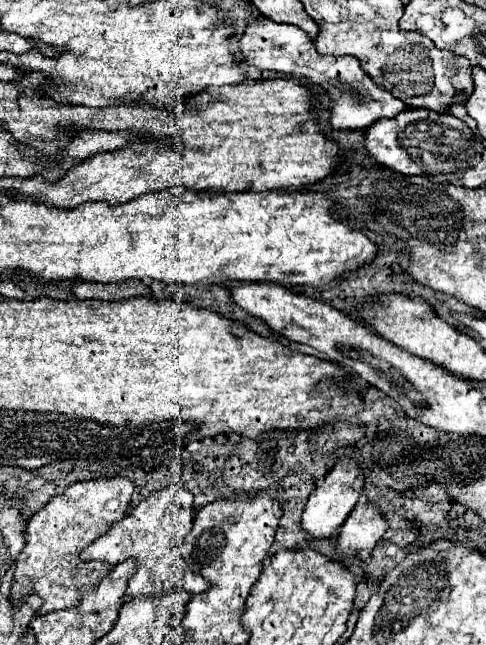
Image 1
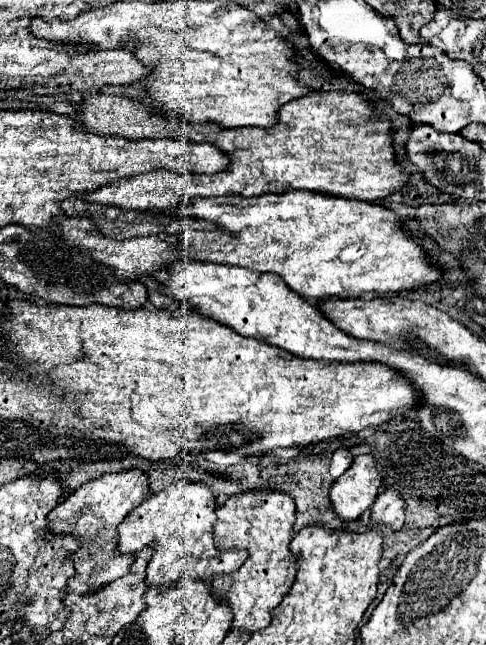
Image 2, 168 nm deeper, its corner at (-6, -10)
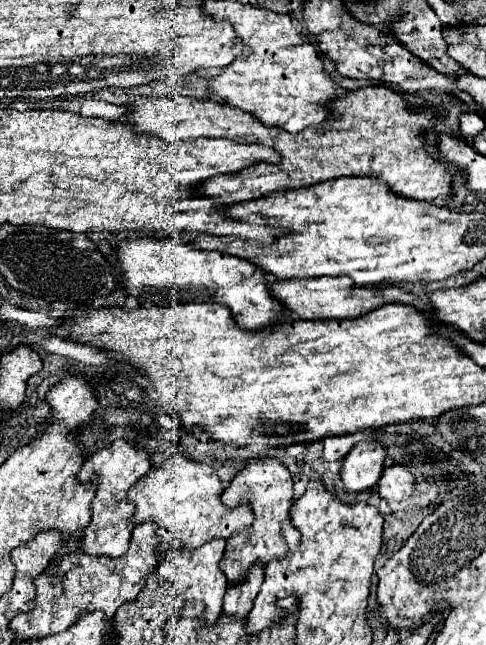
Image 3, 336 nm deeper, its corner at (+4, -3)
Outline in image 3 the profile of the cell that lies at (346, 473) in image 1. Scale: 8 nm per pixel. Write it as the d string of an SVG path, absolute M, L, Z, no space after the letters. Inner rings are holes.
M368 439L368 441L358 441L352 451L344 457L342 469L340 469L340 479L344 483L344 489L348 493L362 493L372 489L382 473L386 453L384 449Z

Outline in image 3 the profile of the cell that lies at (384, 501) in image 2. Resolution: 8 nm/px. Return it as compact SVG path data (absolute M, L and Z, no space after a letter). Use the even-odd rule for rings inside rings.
M400 465L386 467L378 481L378 495L388 503L398 503L412 495L414 491L414 477Z

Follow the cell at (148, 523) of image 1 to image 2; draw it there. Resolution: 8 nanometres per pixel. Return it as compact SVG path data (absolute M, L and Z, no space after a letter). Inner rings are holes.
M178 480L166 490L146 498L122 520L118 526L118 550L122 554L136 554L156 540L146 574L148 586L170 586L184 576L212 580L216 574L238 570L246 560L246 552L218 552L214 544L216 508L216 496L206 484Z

